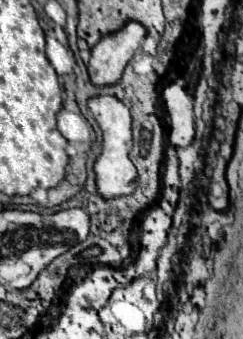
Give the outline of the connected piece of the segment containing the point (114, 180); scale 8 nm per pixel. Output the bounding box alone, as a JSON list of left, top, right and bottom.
[88,97,138,199]

